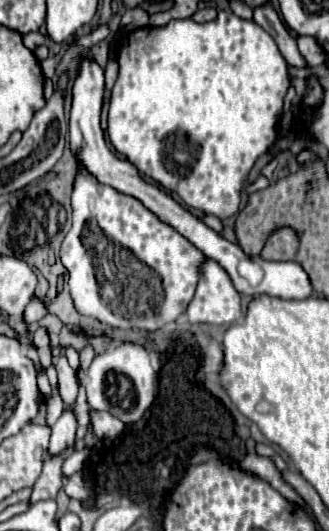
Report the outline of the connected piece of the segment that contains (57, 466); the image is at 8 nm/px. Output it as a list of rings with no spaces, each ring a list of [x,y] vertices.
[[[74,445],[70,449],[66,449],[66,453],[58,453],[58,457],[48,457],[44,461],[44,469],[38,477],[38,481],[32,487],[32,495],[30,495],[30,505],[42,499],[50,499],[54,497],[60,487],[62,487],[62,463],[74,453]]]

